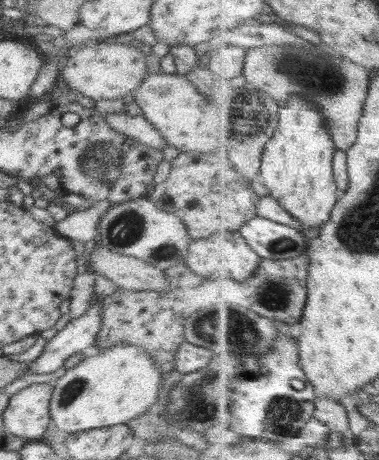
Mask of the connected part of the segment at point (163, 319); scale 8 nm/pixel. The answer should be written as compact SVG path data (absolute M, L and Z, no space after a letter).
M306 254L289 260L264 259L258 271L247 280L233 279L209 280L191 272L185 264L166 268L162 271L168 280L168 289L161 292L130 291L121 289L109 295L98 295L97 300L102 306L100 329L94 346L97 348L111 348L125 342L132 346L140 346L150 354L163 372L174 370L174 360L179 345L184 341L184 321L193 316L199 309L211 306L244 306L255 310L257 314L266 316L272 321L297 324L301 322L307 303L309 302L308 280L310 277L311 258Z

